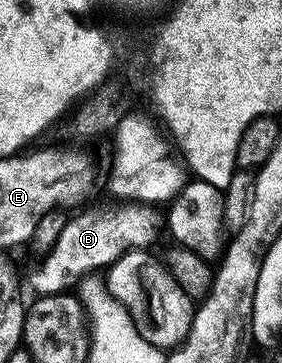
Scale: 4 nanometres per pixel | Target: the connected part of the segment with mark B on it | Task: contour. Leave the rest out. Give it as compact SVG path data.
M119 201L109 207L95 207L70 216L53 249L44 256L41 265L32 271L30 285L36 294L62 294L69 282L93 269L106 268L116 262L126 251L142 250L152 246L159 231L162 232L164 214L154 204L138 201Z

